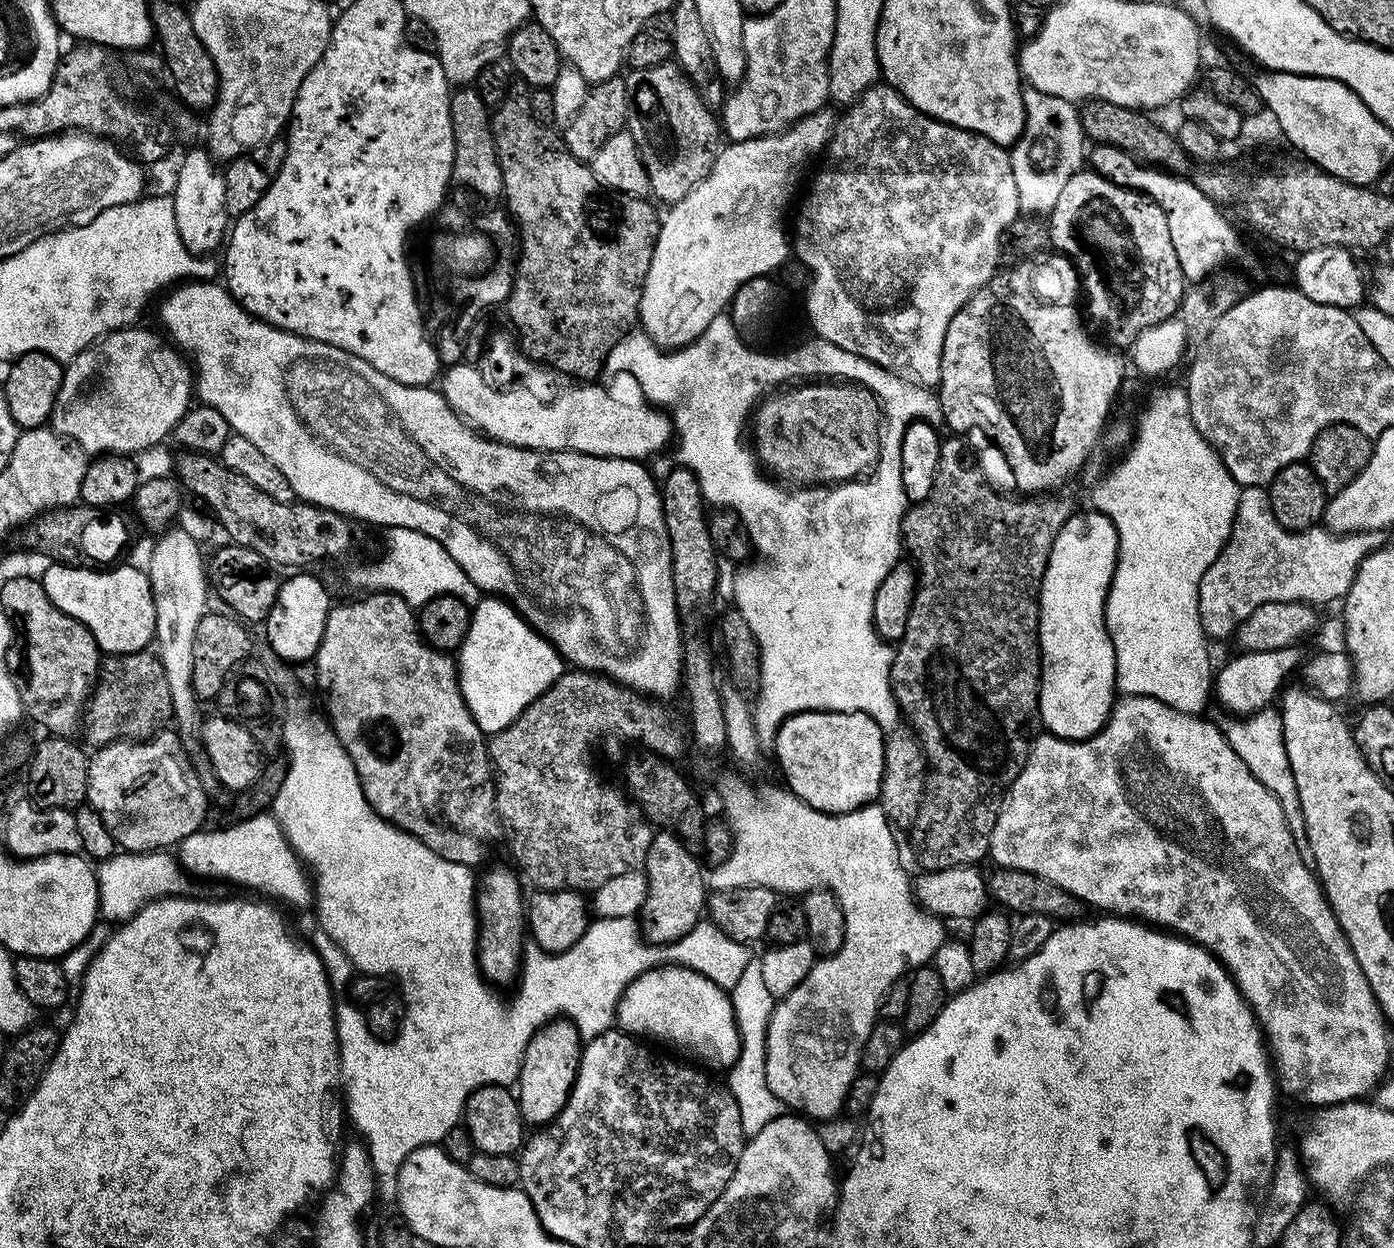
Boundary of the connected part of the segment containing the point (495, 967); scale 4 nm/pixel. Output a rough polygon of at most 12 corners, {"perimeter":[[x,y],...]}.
{"perimeter":[[511,867],[478,880],[476,962],[489,985],[520,975],[522,880]]}

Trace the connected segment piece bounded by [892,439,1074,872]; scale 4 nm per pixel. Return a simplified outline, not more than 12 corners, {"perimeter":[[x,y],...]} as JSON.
{"perimeter":[[960,453],[904,515],[892,690],[925,872],[979,865],[1040,719],[1064,494]]}

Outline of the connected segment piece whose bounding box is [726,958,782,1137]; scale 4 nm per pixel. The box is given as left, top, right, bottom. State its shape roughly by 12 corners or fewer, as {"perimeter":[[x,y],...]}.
{"perimeter":[[759,958],[730,995],[740,1053],[726,1086],[750,1137],[782,1112],[765,1078],[774,997]]}

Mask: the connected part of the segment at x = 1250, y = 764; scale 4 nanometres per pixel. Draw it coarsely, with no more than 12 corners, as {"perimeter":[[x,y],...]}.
{"perimeter":[[1279,709],[1216,723],[1251,773],[1278,798],[1296,844],[1305,815]]}

